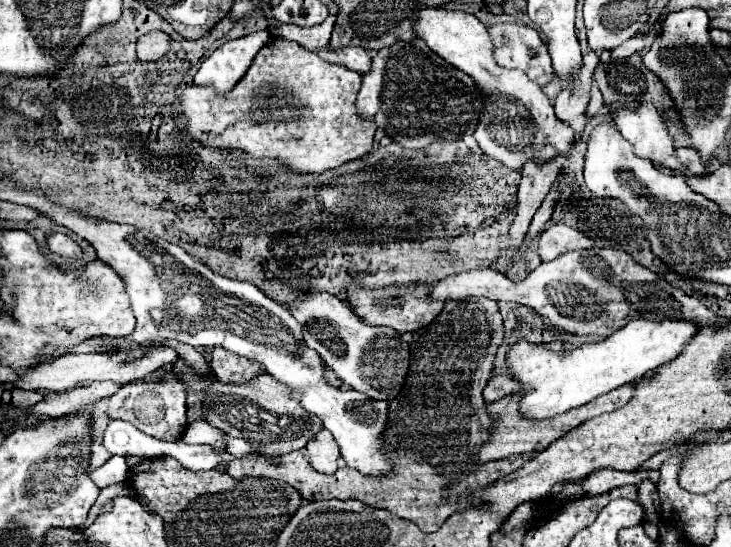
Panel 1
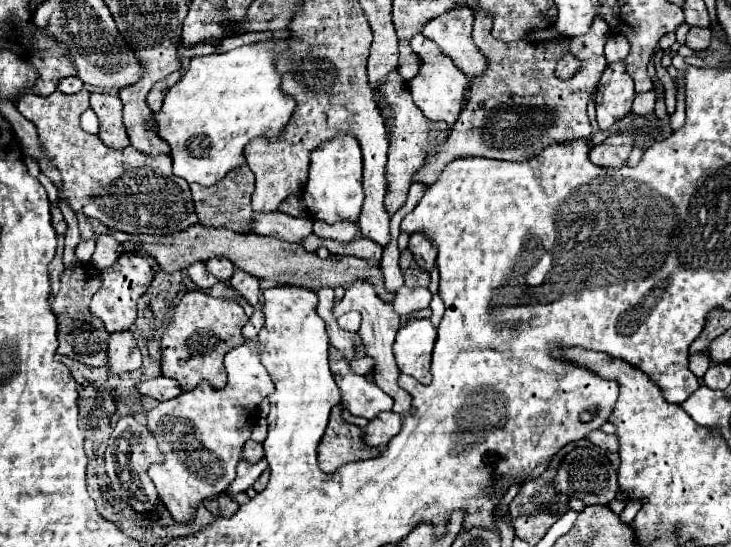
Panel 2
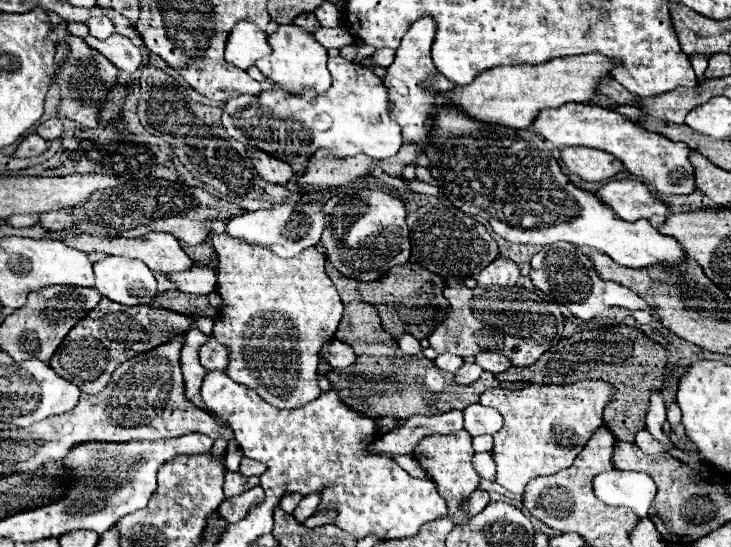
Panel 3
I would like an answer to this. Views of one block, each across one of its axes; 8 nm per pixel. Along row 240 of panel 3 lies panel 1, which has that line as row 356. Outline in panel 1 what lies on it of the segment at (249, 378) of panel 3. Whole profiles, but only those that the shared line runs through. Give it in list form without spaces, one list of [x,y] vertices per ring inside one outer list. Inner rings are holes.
[[[214,348],[210,366],[222,384],[246,384],[252,378],[264,374],[258,362],[232,354],[226,348]]]

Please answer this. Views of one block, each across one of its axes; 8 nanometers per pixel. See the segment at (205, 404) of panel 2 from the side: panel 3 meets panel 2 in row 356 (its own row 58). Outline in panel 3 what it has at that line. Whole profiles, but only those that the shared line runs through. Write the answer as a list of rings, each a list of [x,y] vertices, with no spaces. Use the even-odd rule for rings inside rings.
[[[238,22],[228,37],[224,57],[228,64],[248,70],[256,64],[258,58],[270,54],[272,48],[268,44],[268,36],[254,22]]]

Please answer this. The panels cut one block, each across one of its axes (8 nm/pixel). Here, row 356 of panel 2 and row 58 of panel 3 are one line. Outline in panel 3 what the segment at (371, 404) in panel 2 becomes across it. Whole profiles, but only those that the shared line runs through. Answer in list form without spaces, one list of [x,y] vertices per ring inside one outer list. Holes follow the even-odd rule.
[[[340,56],[330,58],[328,68],[332,86],[322,94],[310,88],[296,94],[280,86],[268,86],[258,96],[242,94],[230,98],[222,114],[228,136],[270,156],[304,156],[304,166],[308,166],[308,158],[318,150],[326,150],[328,158],[366,154],[372,160],[386,160],[396,156],[402,146],[402,136],[398,124],[388,116],[388,90],[382,80],[372,70]]]

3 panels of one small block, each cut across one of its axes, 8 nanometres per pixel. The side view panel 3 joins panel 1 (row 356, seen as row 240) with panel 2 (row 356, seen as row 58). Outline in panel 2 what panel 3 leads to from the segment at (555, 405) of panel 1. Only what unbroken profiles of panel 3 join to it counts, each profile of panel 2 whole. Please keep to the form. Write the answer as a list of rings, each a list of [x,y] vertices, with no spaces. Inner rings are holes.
[[[408,320],[396,334],[394,358],[402,374],[430,384],[430,358],[436,342],[436,328],[430,320]]]

